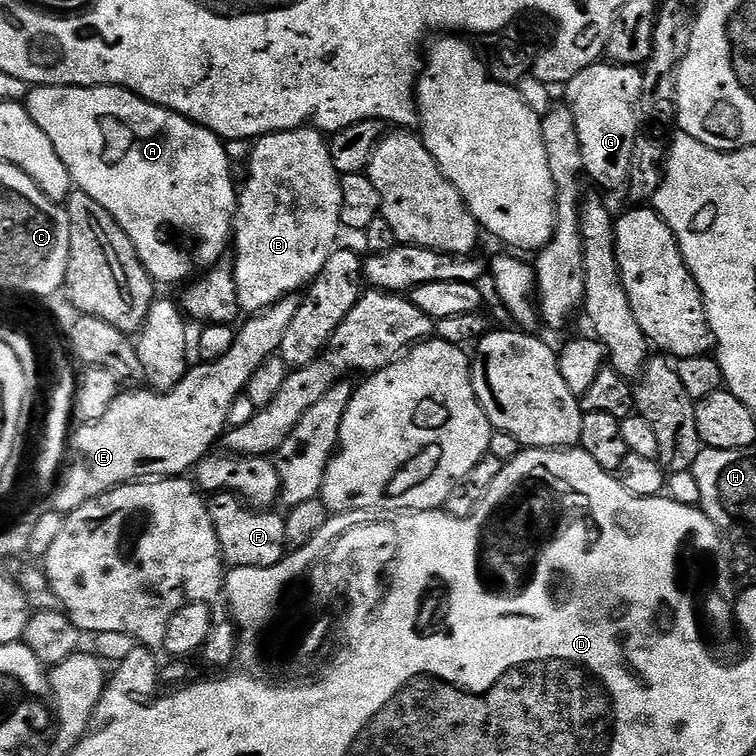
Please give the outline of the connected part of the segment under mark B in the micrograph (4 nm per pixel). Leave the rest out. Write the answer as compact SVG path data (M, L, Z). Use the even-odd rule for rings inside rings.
M298 126L294 130L286 130L285 132L270 132L259 137L251 145L251 148L253 148L252 157L248 160L248 181L242 184L238 192L236 219L234 221L236 264L233 263L231 265L241 313L255 314L264 312L270 305L277 304L283 296L290 296L307 289L308 285L316 279L316 275L322 270L322 266L326 266L326 258L330 258L330 254L337 247L338 241L336 239L339 238L340 232L342 233L340 222L340 215L342 214L342 186L340 185L340 172L330 158L328 146L329 141L326 139L325 133L321 132L319 127L316 126Z

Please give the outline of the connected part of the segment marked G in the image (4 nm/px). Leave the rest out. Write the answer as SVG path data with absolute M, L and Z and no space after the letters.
M593 62L589 68L583 68L569 79L566 91L568 109L574 114L574 123L578 126L578 142L582 146L585 177L591 183L593 180L600 188L623 189L628 183L634 158L634 142L642 128L640 99L644 97L644 72L639 67L631 68L625 64Z

